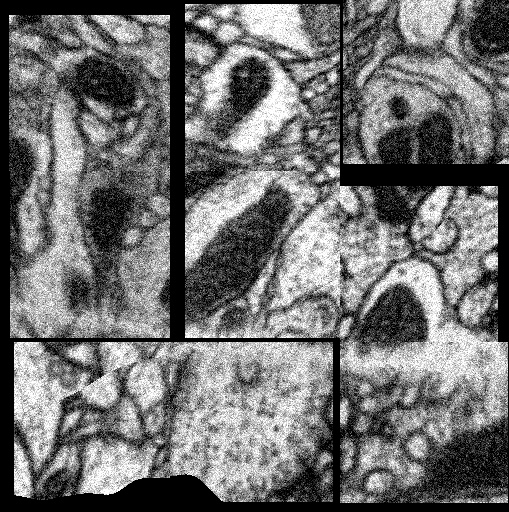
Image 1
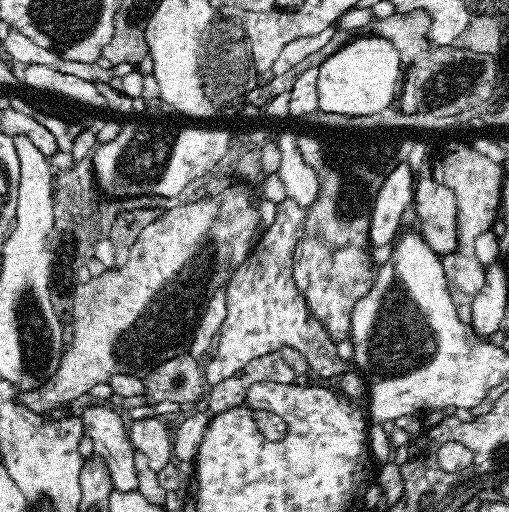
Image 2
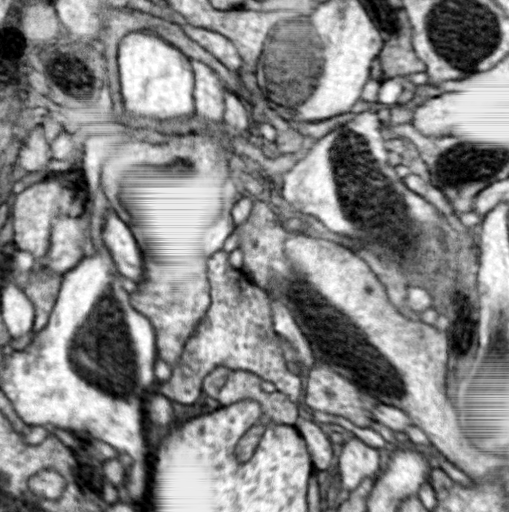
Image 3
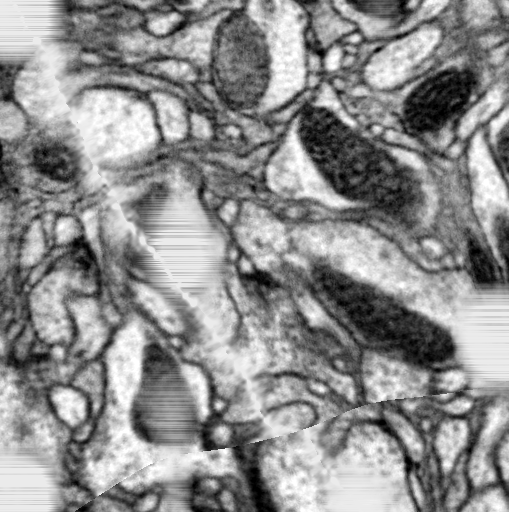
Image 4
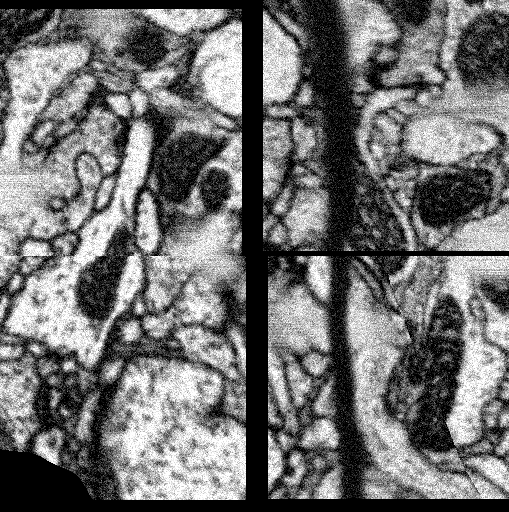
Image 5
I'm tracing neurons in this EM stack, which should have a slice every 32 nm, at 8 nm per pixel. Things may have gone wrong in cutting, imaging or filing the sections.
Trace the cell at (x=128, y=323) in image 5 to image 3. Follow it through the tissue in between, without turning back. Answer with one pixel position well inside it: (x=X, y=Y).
(x=158, y=410)

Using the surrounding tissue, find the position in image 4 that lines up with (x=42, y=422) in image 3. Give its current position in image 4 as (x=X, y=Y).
(x=151, y=487)

